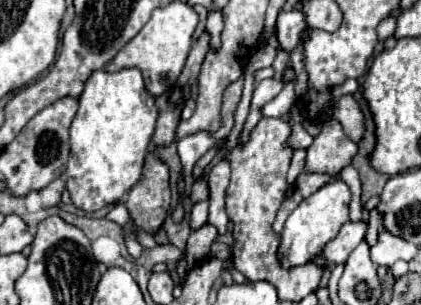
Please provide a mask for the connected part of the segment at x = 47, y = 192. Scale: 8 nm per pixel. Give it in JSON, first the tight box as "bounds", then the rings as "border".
{"bounds":[39,178,65,208],"border":[[[61,178],[53,180],[49,186],[45,186],[39,194],[43,198],[43,208],[51,208],[51,206],[57,206],[61,202],[61,192],[65,188],[65,182]]]}

